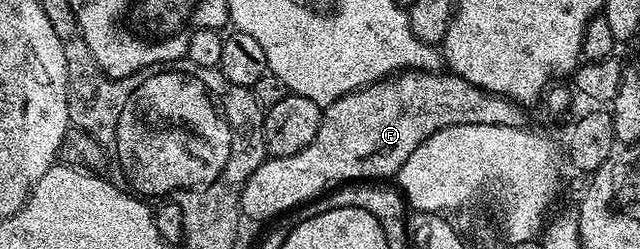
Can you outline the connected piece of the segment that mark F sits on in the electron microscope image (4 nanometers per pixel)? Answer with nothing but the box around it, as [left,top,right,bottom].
[239,71,528,219]

